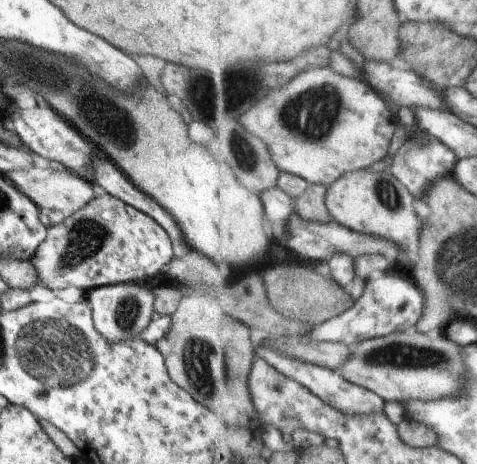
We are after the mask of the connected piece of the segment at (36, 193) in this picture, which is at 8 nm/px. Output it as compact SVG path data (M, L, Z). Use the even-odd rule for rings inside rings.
M50 162L46 167L38 167L34 163L23 169L6 171L1 174L18 192L21 192L28 200L31 200L37 209L55 212L60 218L69 218L72 213L86 206L92 199L92 184L87 179L80 178L66 170L53 170Z

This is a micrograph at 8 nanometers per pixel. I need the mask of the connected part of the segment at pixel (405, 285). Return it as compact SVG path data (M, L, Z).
M399 270L378 273L366 282L365 290L349 310L325 320L323 324L314 326L313 332L305 332L309 340L316 342L343 343L345 346L359 345L370 339L385 337L396 332L414 330L421 320L425 298L422 287L409 282L405 274Z

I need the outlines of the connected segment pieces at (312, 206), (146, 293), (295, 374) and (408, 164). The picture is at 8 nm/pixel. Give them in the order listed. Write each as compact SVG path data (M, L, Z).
M310 184L303 194L294 199L296 212L305 220L329 222L333 220L325 206L327 187L323 184Z
M124 283L92 289L83 295L92 313L93 329L103 334L107 342L119 342L121 338L139 337L149 324L155 296L143 283Z
M262 344L257 346L257 357L264 359L268 364L277 368L278 372L285 374L292 380L298 381L302 386L311 390L315 396L325 401L326 404L333 406L344 414L354 416L373 415L383 413L386 410L386 401L382 397L379 397L375 392L367 388L348 382L337 370L288 358L268 347L263 347Z
M422 132L416 137L410 136L404 140L401 147L397 150L391 166L389 166L389 170L391 170L391 174L395 178L399 178L403 184L406 184L410 188L415 199L423 201L423 198L427 196L427 190L439 178L453 176L458 162L459 158L457 158L457 154L449 146L443 144L441 140L435 138L432 134Z

